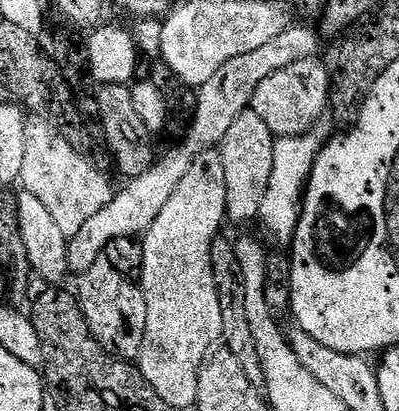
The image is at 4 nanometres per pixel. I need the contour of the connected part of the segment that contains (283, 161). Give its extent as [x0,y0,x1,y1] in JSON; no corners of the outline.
[258,110,335,249]

